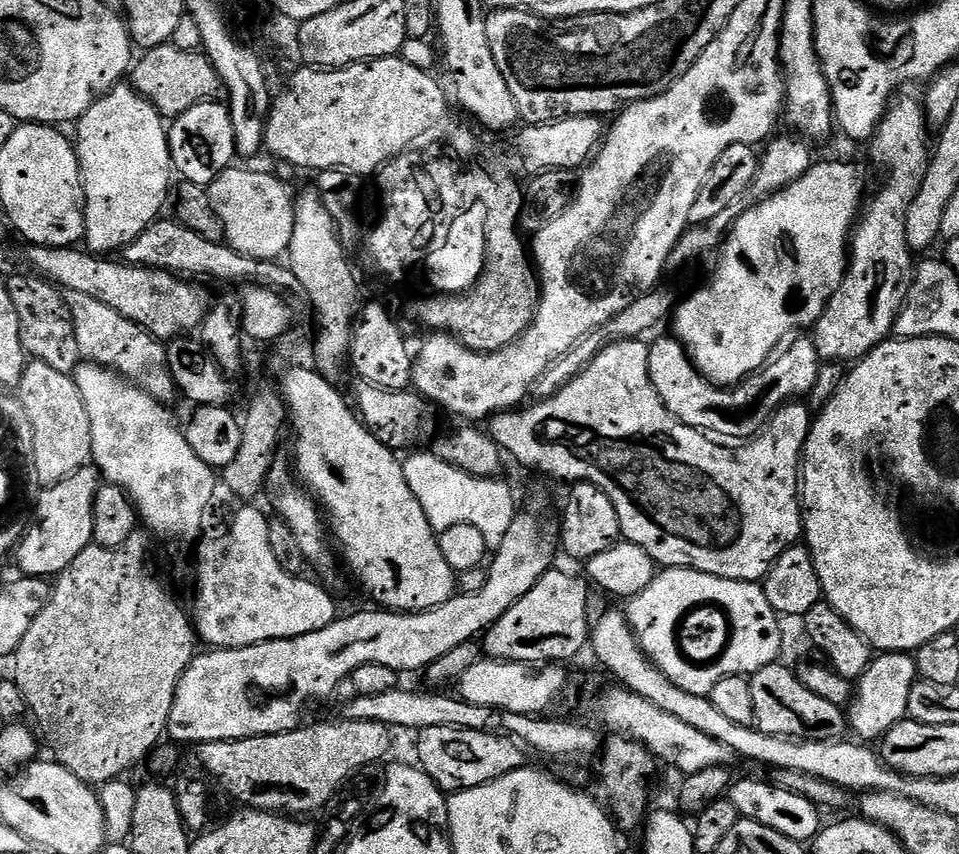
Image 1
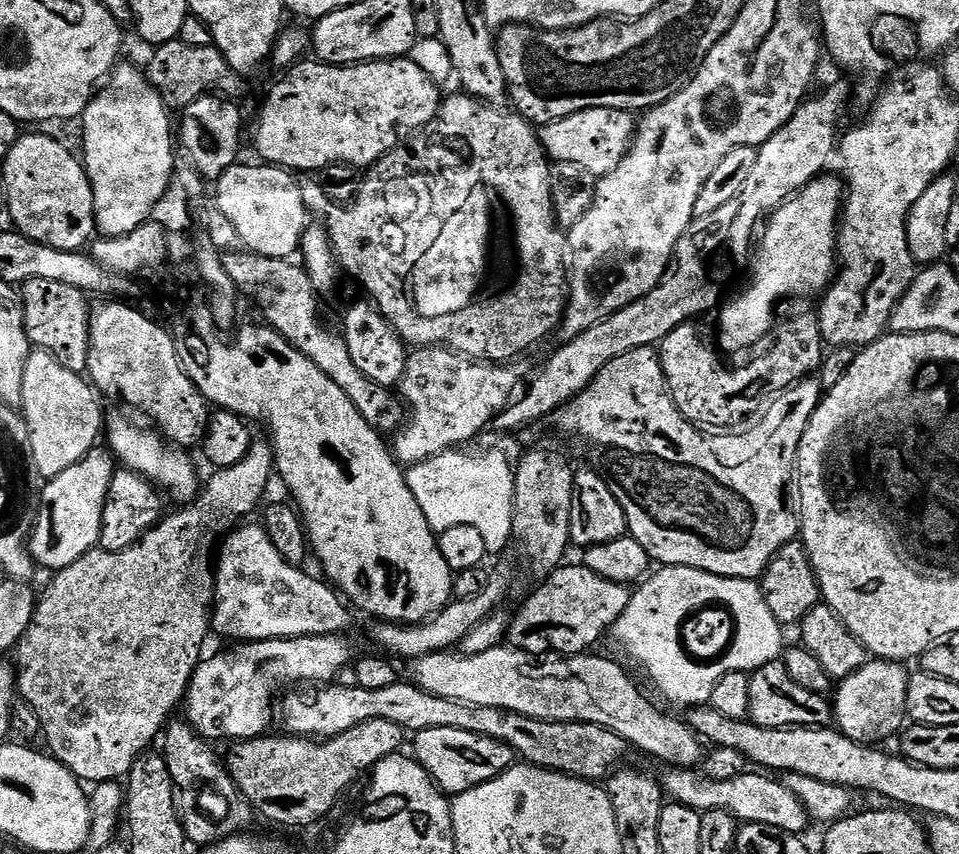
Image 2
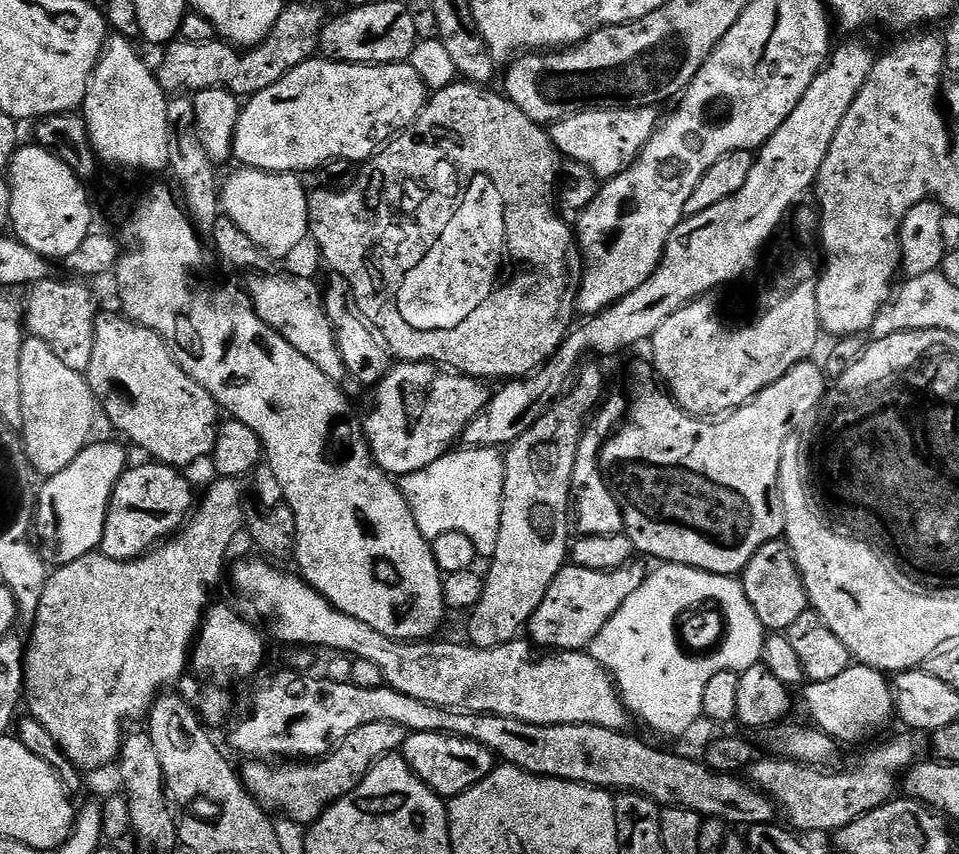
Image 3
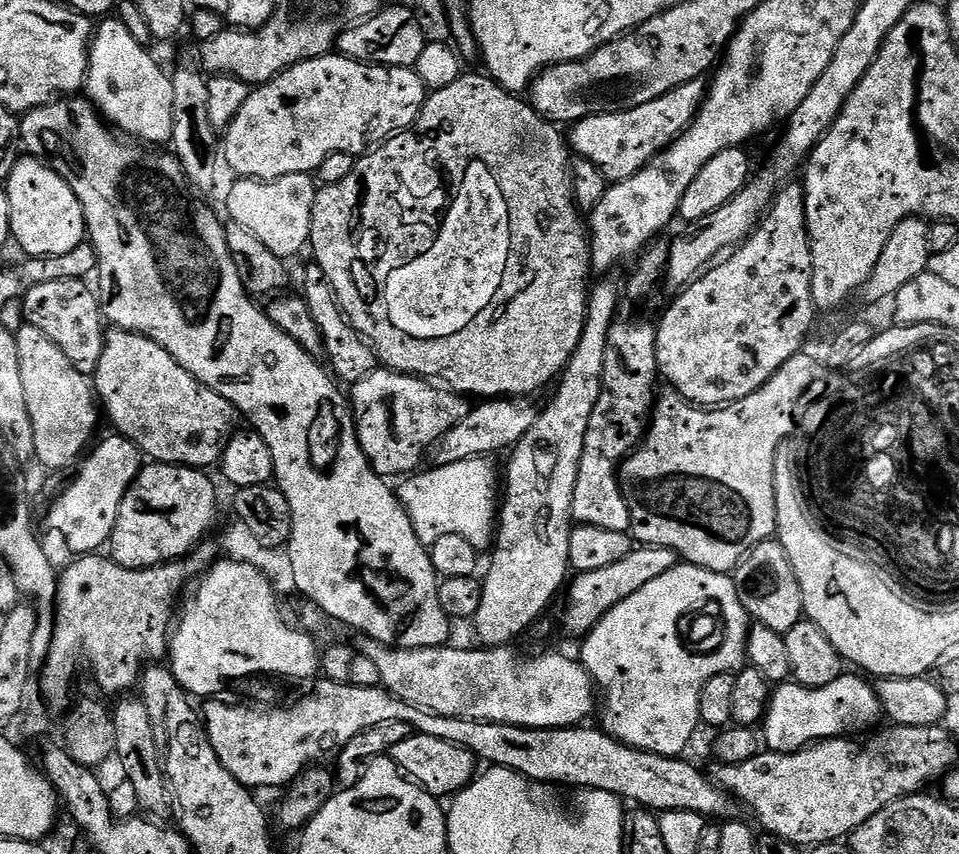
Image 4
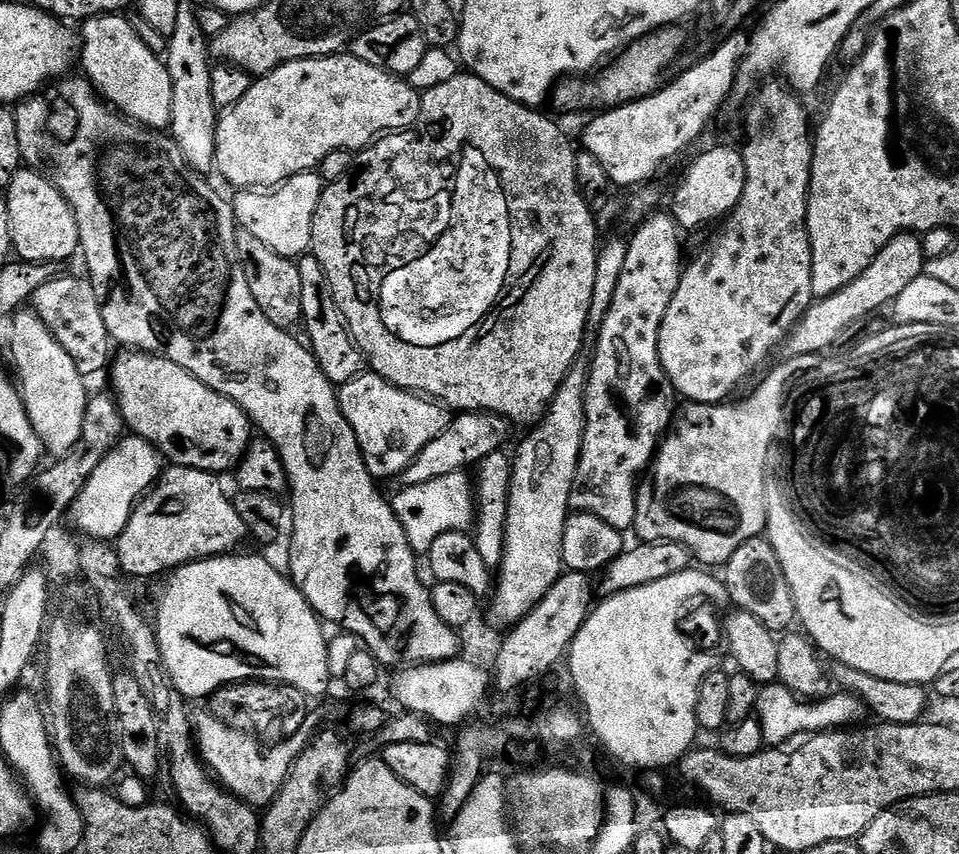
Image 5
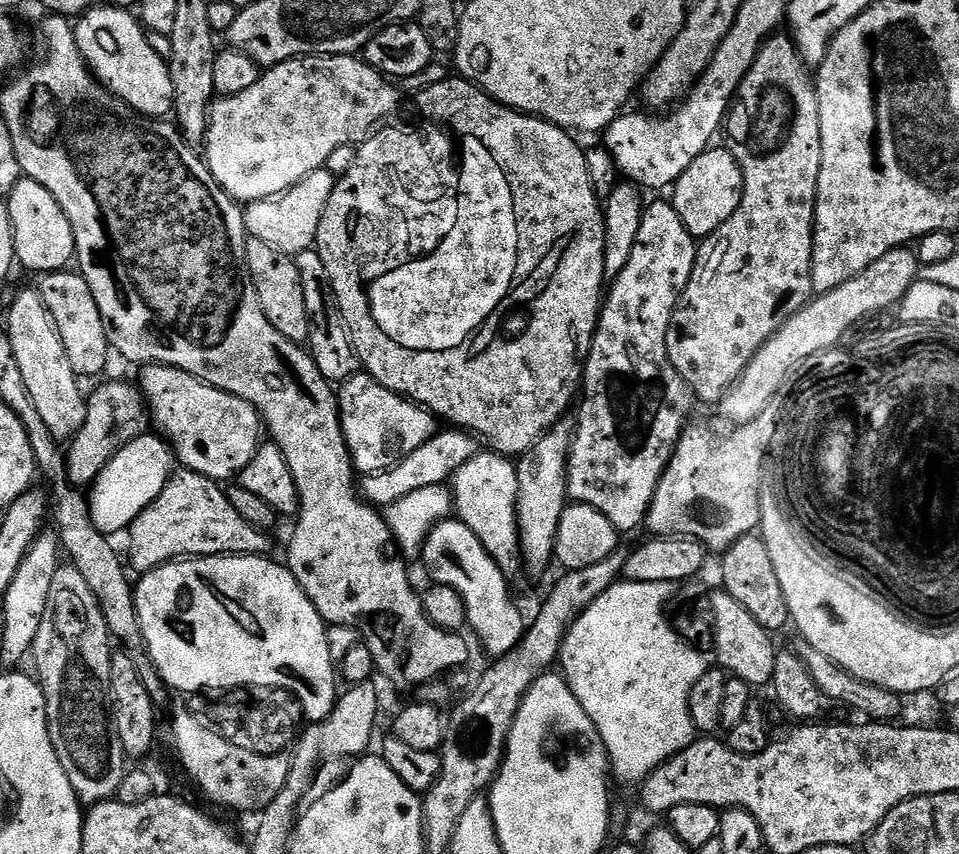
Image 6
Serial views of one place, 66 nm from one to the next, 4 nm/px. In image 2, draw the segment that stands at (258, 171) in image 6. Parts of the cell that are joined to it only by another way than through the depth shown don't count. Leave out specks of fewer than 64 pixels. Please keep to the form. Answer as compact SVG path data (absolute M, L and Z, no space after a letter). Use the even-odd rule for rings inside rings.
M409 58L369 60L347 66L308 63L300 62L287 69L281 75L284 77L269 90L260 108L256 148L260 151L259 159L265 164L297 173L308 172L304 174L319 173L329 164L351 164L357 170L367 170L387 152L426 127L440 109L441 89Z

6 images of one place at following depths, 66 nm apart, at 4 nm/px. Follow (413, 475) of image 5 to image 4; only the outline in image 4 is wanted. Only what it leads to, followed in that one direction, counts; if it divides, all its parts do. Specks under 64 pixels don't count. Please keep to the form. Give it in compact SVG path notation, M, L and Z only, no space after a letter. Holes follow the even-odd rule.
M488 398L477 406L469 407L466 418L451 428L434 449L436 464L462 462L475 456L491 457L491 452L504 452L515 448L517 442L524 437L526 430L534 426L538 415L537 409L528 405L524 398Z

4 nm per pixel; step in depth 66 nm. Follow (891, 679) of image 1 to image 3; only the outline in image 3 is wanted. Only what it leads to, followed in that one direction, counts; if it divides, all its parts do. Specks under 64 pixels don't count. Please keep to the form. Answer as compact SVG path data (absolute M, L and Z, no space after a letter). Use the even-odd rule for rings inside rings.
M853 664L829 682L809 683L804 690L813 725L840 744L858 744L876 735L895 713L895 696L887 675L861 664Z

